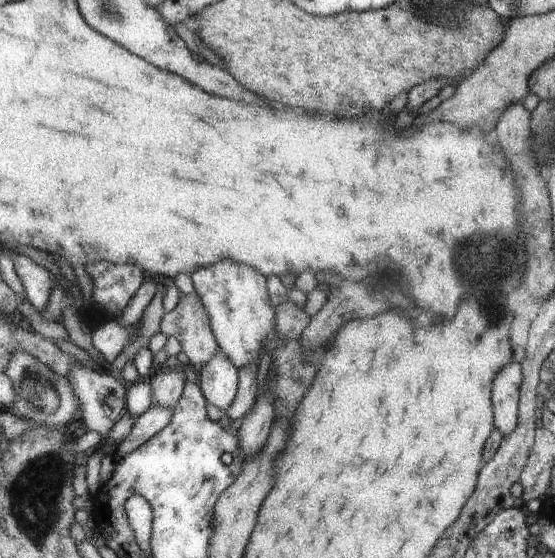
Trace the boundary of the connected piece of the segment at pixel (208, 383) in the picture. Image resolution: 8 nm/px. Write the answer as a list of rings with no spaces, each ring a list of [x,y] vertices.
[[[219,350],[217,356],[201,370],[201,388],[209,404],[215,404],[225,412],[237,400],[239,382],[239,368],[223,350]]]

